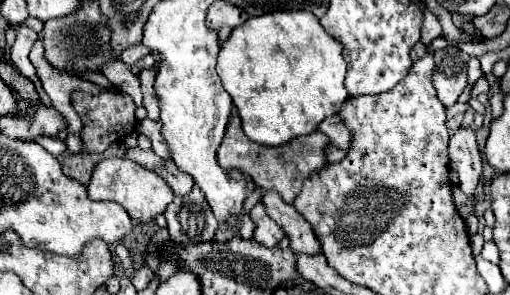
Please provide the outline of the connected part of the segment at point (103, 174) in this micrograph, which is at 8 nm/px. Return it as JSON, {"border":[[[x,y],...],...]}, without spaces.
{"border":[[[109,158],[109,160],[99,162],[87,186],[87,194],[91,200],[113,200],[121,204],[129,212],[129,216],[139,222],[147,222],[163,214],[175,196],[171,188],[167,188],[167,184],[157,174],[131,162],[129,158]]]}

